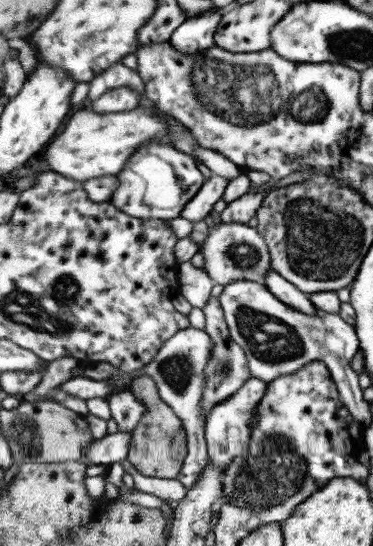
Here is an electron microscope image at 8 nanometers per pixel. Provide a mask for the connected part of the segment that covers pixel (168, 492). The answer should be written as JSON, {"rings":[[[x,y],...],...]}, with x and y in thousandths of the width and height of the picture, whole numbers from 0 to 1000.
{"rings":[[[343,837],[324,842],[338,864],[354,870],[365,897],[410,905],[442,918],[488,918],[504,907],[504,894],[480,877],[410,877],[386,872],[362,859],[359,850],[343,844]]]}

